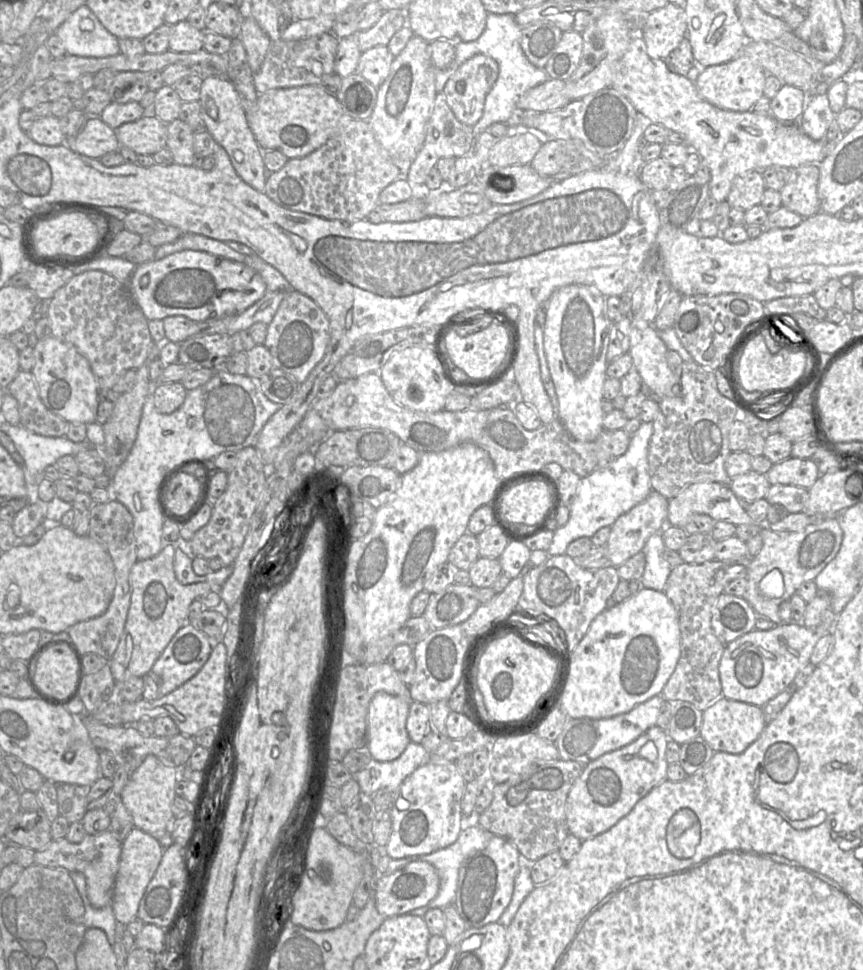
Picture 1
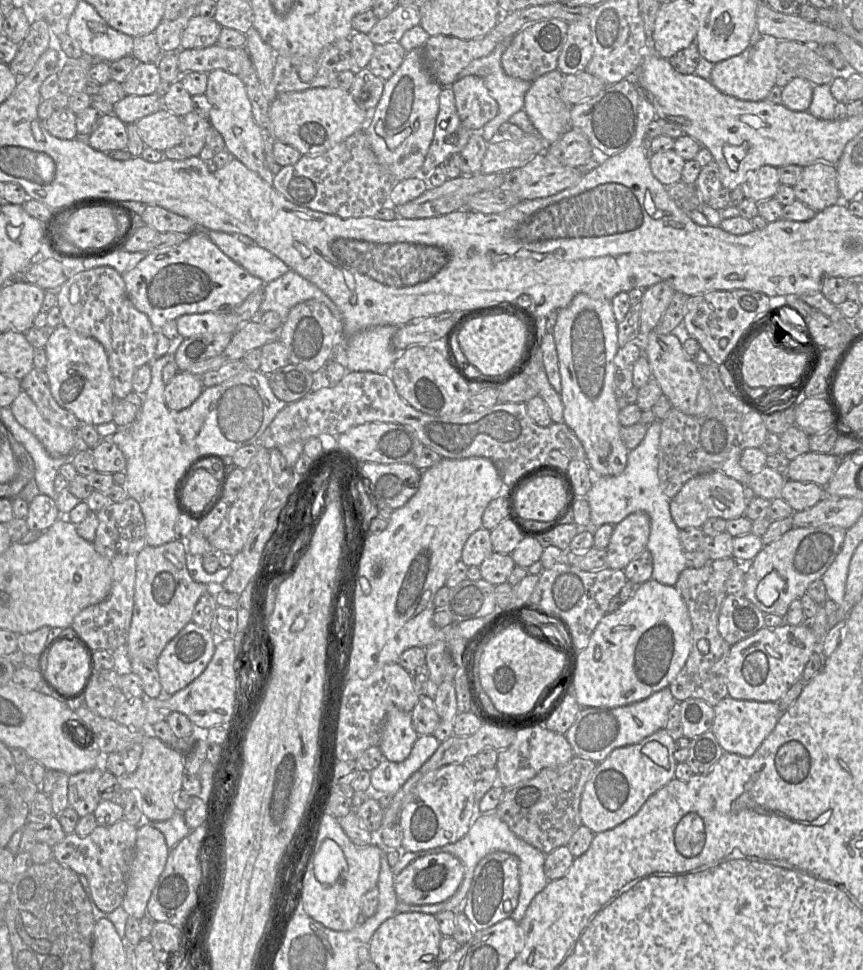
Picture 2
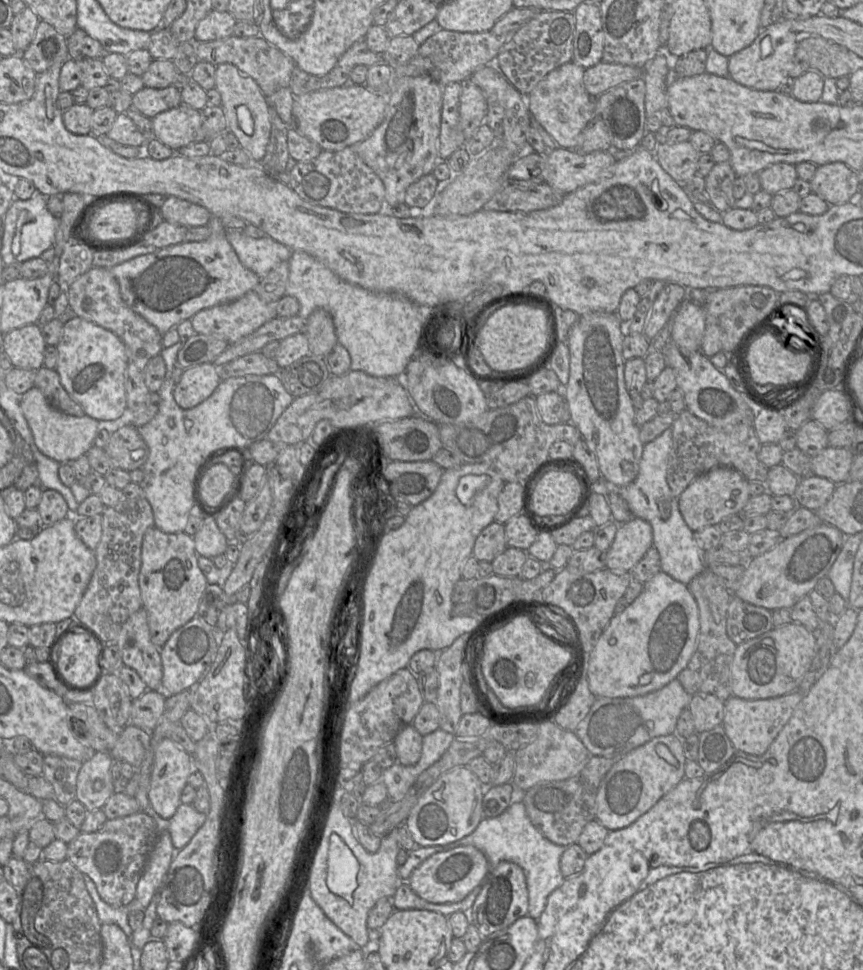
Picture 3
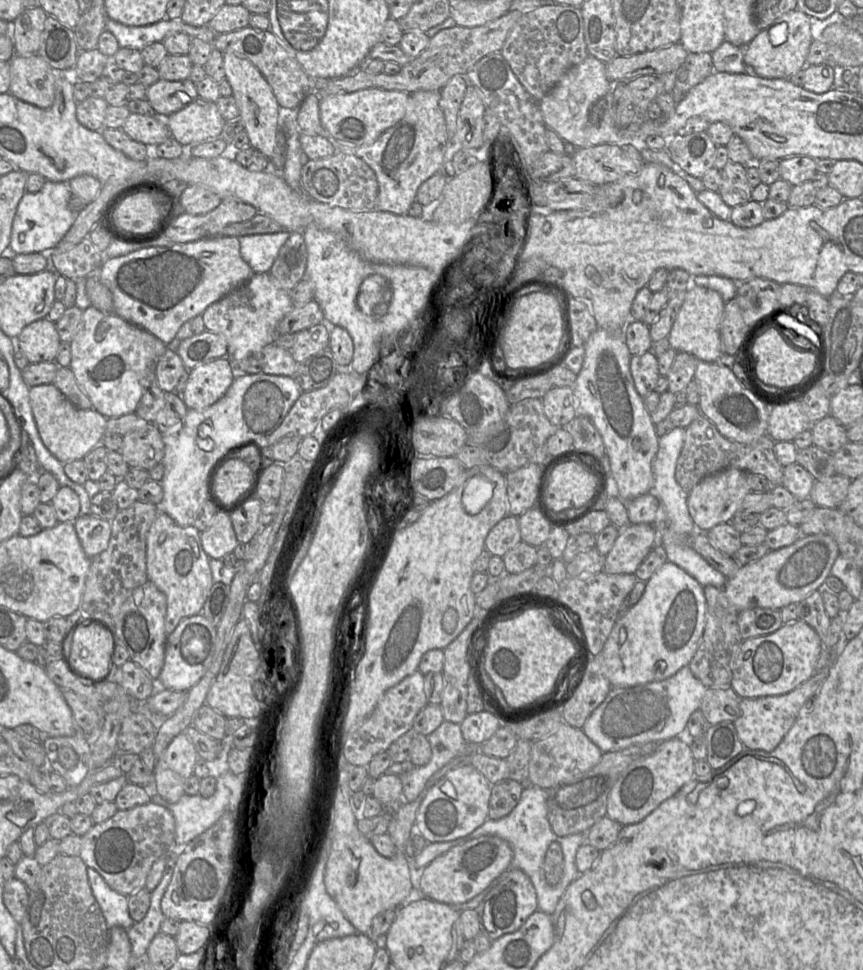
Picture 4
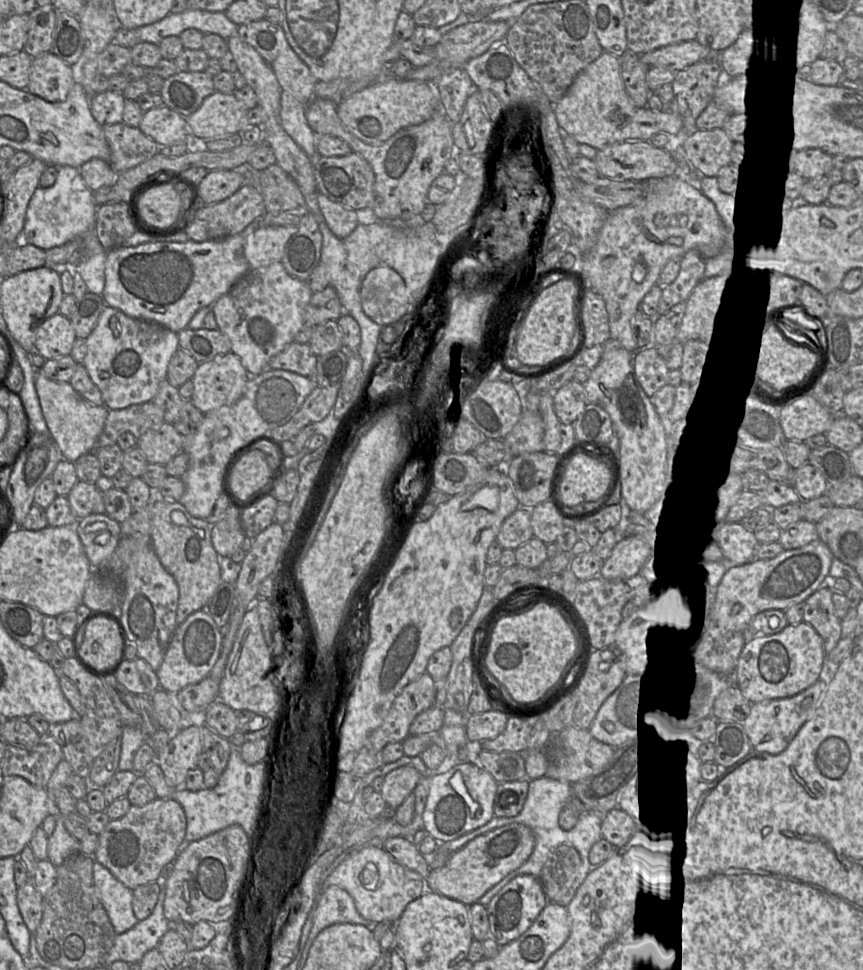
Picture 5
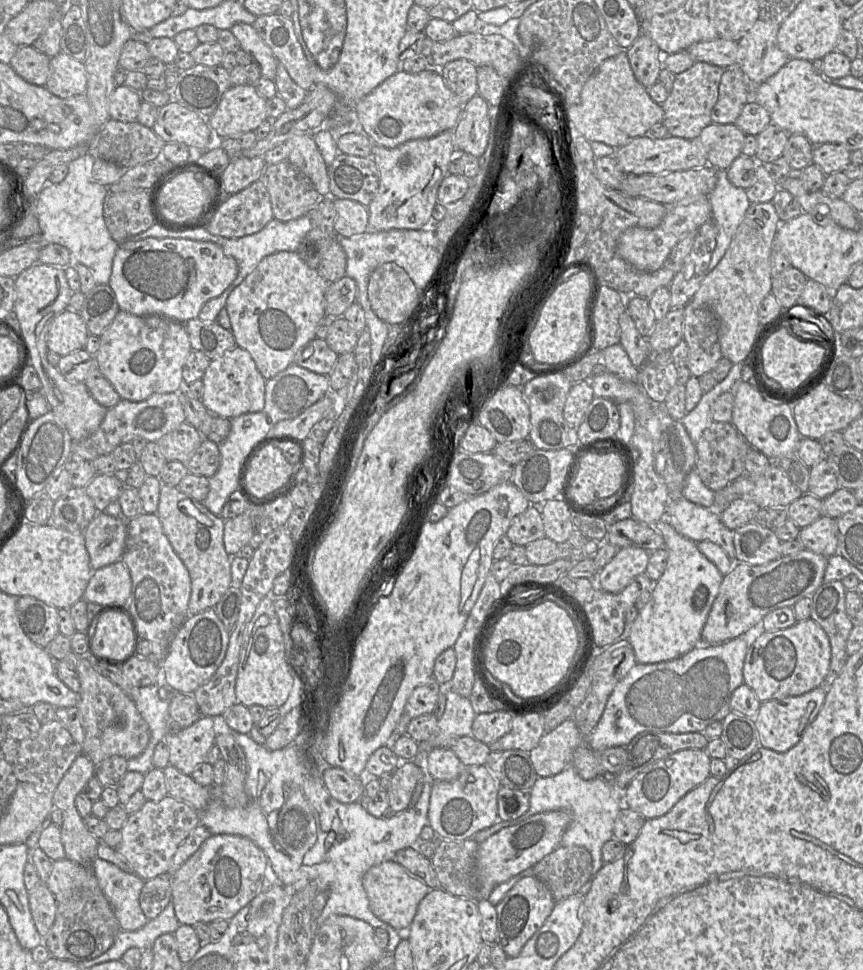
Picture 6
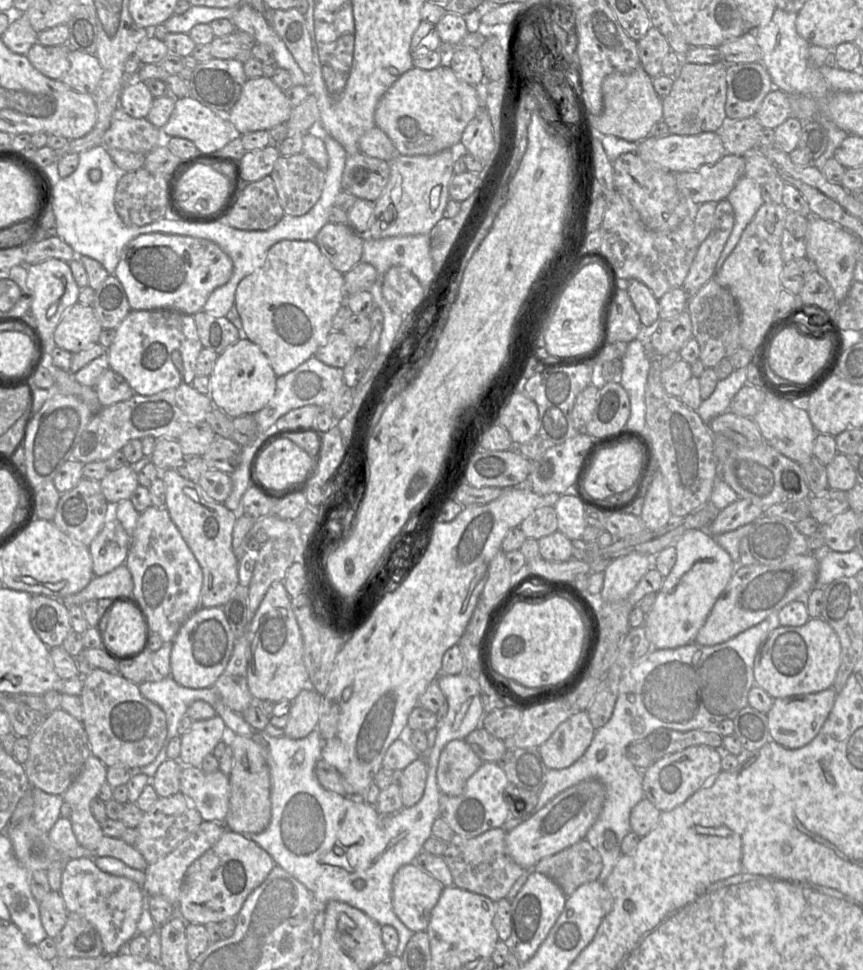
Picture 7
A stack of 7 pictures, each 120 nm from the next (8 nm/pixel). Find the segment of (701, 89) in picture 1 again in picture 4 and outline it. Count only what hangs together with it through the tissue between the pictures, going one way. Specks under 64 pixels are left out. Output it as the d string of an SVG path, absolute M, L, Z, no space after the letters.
M799 11L784 13L745 47L744 62L755 75L768 79L789 79L806 66L806 58L813 42L811 36L811 17Z

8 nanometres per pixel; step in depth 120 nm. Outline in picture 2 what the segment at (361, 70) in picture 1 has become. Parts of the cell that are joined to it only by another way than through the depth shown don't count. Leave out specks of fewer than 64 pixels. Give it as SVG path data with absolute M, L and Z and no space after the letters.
M399 42L378 45L367 67L374 75L387 81L398 70L406 54L407 51Z

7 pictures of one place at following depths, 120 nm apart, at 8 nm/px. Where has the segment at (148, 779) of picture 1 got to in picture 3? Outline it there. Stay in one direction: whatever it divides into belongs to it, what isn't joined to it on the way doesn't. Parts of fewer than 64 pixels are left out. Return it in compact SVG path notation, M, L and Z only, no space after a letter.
M163 738L155 747L148 799L155 812L171 818L192 772L192 756L171 739Z

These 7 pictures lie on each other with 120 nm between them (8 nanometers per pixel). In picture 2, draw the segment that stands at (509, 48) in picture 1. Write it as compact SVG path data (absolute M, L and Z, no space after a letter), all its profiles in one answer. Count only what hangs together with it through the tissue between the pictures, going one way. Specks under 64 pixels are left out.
M511 38L499 42L488 56L472 61L457 76L457 80L468 75L475 75L483 79L490 95L499 106L498 114L481 129L474 130L483 138L490 140L500 125L519 110L524 108L524 98L532 82L507 75L501 65L501 58L511 43Z

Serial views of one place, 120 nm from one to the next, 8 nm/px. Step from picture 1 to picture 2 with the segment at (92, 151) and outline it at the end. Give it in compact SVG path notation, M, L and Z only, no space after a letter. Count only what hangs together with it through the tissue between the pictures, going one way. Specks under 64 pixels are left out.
M101 114L95 129L84 139L100 152L125 150L128 144L127 125L114 114Z

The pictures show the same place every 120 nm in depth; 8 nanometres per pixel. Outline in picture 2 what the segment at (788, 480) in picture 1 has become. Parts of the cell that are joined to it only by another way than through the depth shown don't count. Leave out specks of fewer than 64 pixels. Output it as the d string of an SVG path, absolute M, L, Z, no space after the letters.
M809 451L791 460L786 472L782 474L785 475L787 480L814 482L822 487L825 487L836 471L840 458L844 457L837 457L832 453L818 453Z

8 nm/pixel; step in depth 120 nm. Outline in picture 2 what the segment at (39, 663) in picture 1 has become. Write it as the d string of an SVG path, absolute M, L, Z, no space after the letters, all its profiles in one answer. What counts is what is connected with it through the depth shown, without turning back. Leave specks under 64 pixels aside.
M62 639L46 650L47 666L41 676L54 690L71 695L81 687L88 669L84 648L72 639Z

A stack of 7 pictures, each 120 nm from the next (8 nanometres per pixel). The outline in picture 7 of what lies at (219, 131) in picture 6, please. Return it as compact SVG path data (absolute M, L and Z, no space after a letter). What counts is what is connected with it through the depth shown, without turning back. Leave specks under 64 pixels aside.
M271 78L247 80L241 95L225 115L240 134L269 129L286 124L293 106Z

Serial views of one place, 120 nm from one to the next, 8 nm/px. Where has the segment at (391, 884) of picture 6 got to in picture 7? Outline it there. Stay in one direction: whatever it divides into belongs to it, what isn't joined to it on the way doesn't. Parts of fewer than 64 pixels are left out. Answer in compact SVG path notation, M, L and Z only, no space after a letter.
M413 864L403 865L392 881L392 905L396 916L411 931L426 931L432 909L444 886Z

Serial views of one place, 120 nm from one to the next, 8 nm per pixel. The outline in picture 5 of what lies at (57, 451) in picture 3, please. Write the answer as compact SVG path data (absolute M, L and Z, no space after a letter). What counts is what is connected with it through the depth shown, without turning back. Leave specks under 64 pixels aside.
M35 369L35 387L49 432L63 458L74 462L95 450L109 409L105 405L97 406L85 400L69 382L50 380L40 369Z

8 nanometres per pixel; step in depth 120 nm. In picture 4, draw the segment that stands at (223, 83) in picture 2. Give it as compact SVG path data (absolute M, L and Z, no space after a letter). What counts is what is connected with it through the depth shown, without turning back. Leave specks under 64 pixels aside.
M224 53L225 79L232 88L239 109L239 116L250 140L250 146L259 150L267 158L276 152L277 132L281 128L282 110L279 106L271 86L258 68L248 59L241 58L234 53Z

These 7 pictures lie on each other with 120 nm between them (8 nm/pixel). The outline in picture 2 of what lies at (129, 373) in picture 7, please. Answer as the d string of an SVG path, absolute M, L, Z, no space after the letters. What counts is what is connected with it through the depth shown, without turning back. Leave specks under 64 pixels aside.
M59 325L51 330L44 349L47 357L44 371L55 401L62 408L71 411L80 423L96 426L113 421L113 377L102 344L92 337Z

